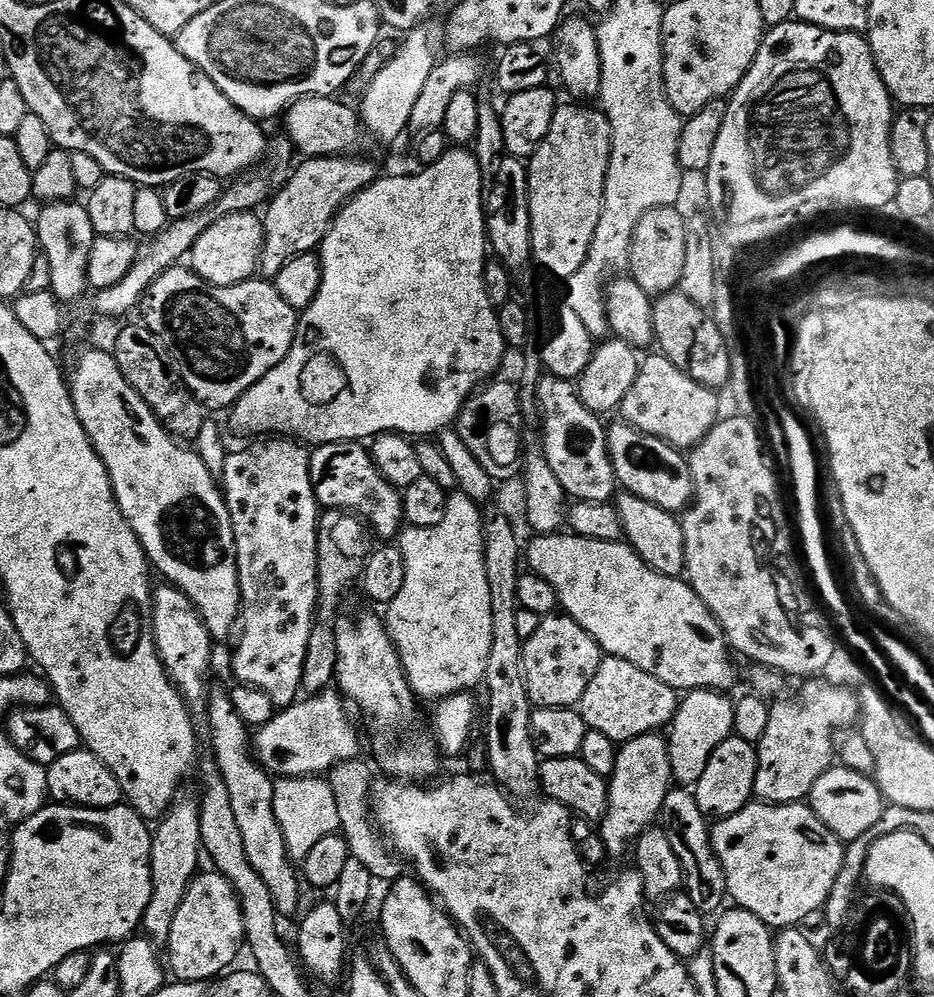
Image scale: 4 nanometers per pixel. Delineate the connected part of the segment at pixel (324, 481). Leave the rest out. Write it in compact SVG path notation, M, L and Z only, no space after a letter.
M343 440L319 445L308 461L316 503L321 509L340 509L352 513L367 524L373 533L392 538L404 524L401 489L394 487L376 468L369 449L363 443Z

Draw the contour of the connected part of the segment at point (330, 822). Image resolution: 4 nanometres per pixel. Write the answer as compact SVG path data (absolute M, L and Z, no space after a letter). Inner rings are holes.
M289 776L277 779L275 785L274 814L278 814L278 826L282 826L282 838L286 838L288 858L303 862L317 842L341 831L334 790L329 781L320 776Z

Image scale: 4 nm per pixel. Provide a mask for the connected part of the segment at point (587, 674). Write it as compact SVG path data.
M567 614L545 616L524 642L524 681L536 708L576 708L590 678L598 674L602 653L598 642Z

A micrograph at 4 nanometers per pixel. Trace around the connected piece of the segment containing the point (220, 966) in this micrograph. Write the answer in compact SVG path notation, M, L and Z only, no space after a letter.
M201 871L193 879L186 890L186 898L182 898L182 906L178 906L178 914L174 914L174 926L170 926L166 964L176 980L215 981L235 965L232 963L245 943L242 910L236 891L219 872L207 871Z

